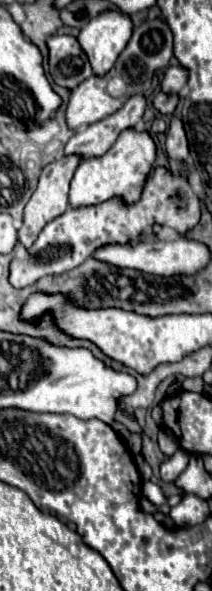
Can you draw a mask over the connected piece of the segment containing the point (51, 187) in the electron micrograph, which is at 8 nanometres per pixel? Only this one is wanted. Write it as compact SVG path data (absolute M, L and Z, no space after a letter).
M72 154L72 156L64 156L64 158L54 160L54 162L50 162L48 166L44 166L44 170L42 170L42 174L40 174L38 188L36 188L36 192L32 194L30 202L26 204L24 224L22 224L22 228L18 230L18 240L20 240L26 248L32 246L32 242L34 242L36 236L38 236L38 232L40 232L50 220L54 220L56 216L60 216L60 214L66 212L66 206L68 206L68 186L70 186L70 180L72 180L72 176L74 176L78 164L80 164L80 156L78 156L78 154Z

